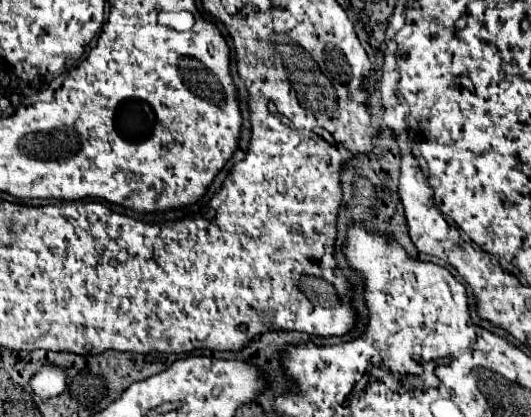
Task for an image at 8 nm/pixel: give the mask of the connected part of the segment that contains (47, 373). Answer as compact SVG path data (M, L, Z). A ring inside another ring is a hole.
M41 365L35 375L29 379L29 387L41 399L51 399L61 395L67 389L69 375L57 365Z

